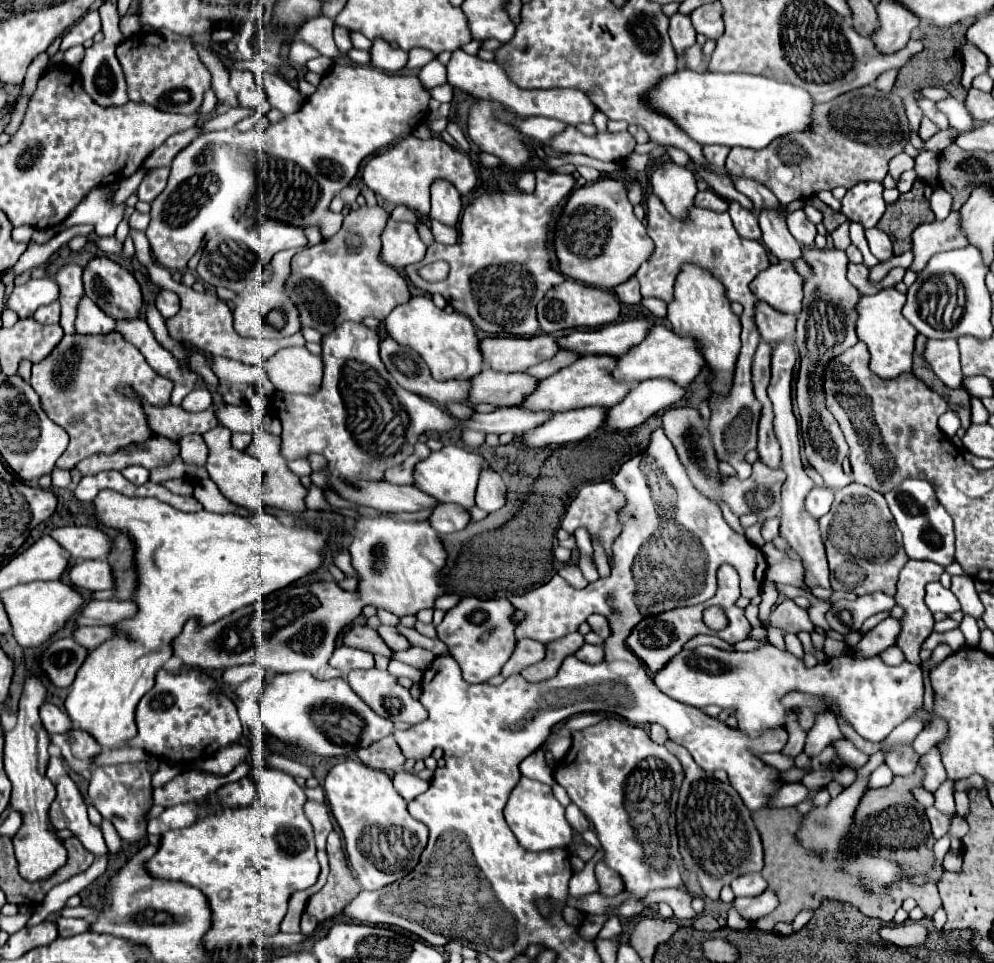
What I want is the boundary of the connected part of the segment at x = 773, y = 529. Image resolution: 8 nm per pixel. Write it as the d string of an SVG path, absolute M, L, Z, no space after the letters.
M773 517L773 519L763 521L763 525L761 525L761 533L763 533L763 539L769 543L769 541L779 533L779 517Z

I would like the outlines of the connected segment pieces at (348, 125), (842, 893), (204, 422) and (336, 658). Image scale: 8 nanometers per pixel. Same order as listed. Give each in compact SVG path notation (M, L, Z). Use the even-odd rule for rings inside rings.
M333 65L321 79L313 99L307 99L297 113L269 123L267 129L245 133L225 129L199 135L173 159L169 183L151 203L151 221L145 235L155 261L167 269L185 269L187 261L199 251L207 231L223 223L231 223L233 229L239 221L251 225L251 221L275 219L295 227L315 225L323 239L333 237L343 221L343 215L329 209L333 195L351 183L361 159L409 135L427 115L427 103L429 93L415 75L387 75L369 65Z
M783 807L783 809L759 809L757 813L753 813L753 821L761 833L763 839L763 847L765 847L765 867L761 871L761 875L767 881L767 889L773 889L779 897L779 905L777 909L773 909L773 913L769 913L767 917L759 919L753 927L759 931L767 931L771 933L773 927L777 923L791 923L795 915L799 915L805 909L815 911L825 899L831 901L841 901L841 903L849 903L855 905L863 915L867 917L877 917L881 921L893 921L895 911L901 907L901 903L907 897L913 897L919 907L923 909L925 917L933 917L935 911L941 907L941 899L937 893L937 885L929 883L925 887L911 887L907 881L899 881L897 885L893 885L893 889L881 897L867 897L863 895L863 891L857 887L855 879L849 879L841 869L837 869L831 861L825 861L821 865L819 859L811 859L809 855L805 855L797 845L795 845L795 829L797 829L797 821L799 821L801 813L797 813L795 807Z
M215 403L201 413L189 413L179 405L165 405L165 409L157 409L157 405L153 405L153 409L149 409L149 429L153 429L155 435L179 441L185 435L205 433L221 425L217 409L219 405Z
M341 645L333 651L329 665L341 669L343 673L349 673L353 669L371 669L375 665L375 661L373 661L373 655L363 649L353 649L353 647Z

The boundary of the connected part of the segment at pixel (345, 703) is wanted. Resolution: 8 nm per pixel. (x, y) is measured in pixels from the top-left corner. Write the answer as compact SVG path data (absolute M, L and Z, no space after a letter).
M309 673L267 677L261 695L261 713L265 727L275 737L323 757L345 755L353 749L379 741L393 731L393 723L379 717L367 703L363 703L347 681L317 681Z

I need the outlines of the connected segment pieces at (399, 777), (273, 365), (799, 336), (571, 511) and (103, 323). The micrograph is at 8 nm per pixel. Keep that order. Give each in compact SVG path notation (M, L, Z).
M405 771L395 773L393 785L395 785L397 793L399 793L405 801L413 801L415 797L419 797L421 793L425 793L425 791L429 789L429 783L427 783L427 781L419 779L419 777L413 775L413 773L405 773Z
M305 347L279 349L273 357L269 357L269 361L265 363L265 369L267 369L267 375L269 375L271 383L275 385L275 389L289 391L289 393L315 393L319 389L321 377L323 377L321 357L309 353Z
M801 247L803 259L811 267L811 277L803 283L803 309L797 315L795 327L795 345L801 357L801 369L797 375L797 407L801 417L801 437L803 449L809 465L825 479L829 489L841 489L851 483L849 475L845 475L841 463L847 457L847 443L843 433L827 411L823 401L823 369L825 365L841 355L845 349L853 347L859 339L855 333L857 321L857 301L861 293L847 279L847 257L845 251L829 251L829 249L809 249Z
M609 481L585 485L567 507L561 527L573 533L577 527L587 527L591 537L601 537L607 555L611 555L611 543L619 533L617 511L623 507L621 493L613 489Z
M83 297L79 303L75 327L81 335L109 335L117 331L115 321L107 317L93 301L89 301L89 297Z

